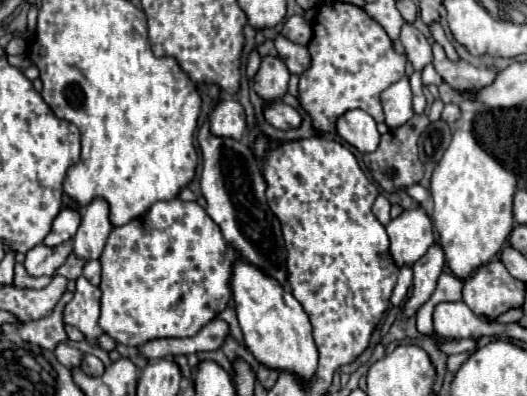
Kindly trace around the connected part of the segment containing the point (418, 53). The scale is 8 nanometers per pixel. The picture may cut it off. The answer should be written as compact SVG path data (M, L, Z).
M403 24L401 28L401 36L399 36L403 48L405 48L405 56L411 62L411 66L421 72L427 64L433 62L433 54L431 54L431 44L427 42L427 38L413 26L413 24Z

